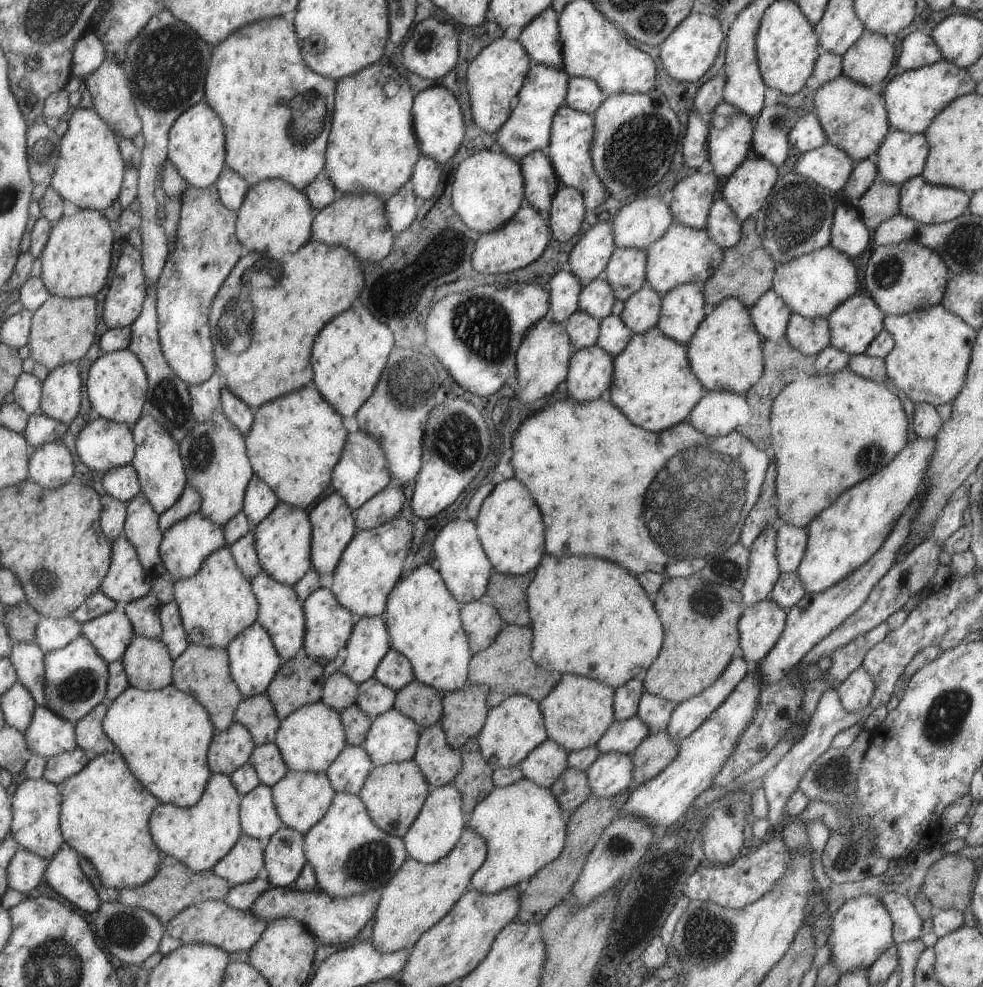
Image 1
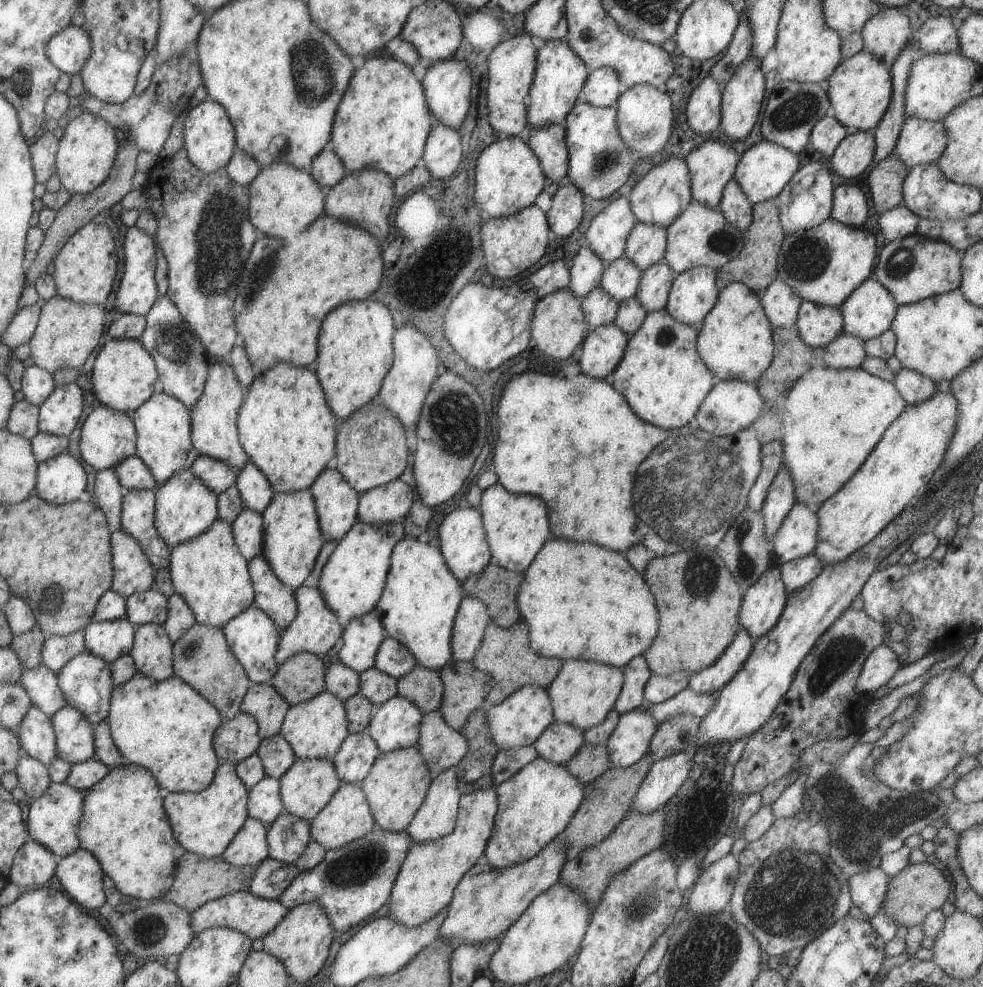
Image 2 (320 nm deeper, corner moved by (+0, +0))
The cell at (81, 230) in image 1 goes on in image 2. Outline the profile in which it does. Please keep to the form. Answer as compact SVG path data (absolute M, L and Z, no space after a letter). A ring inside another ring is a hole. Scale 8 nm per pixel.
M89 222L72 234L56 254L52 277L56 294L61 298L86 305L101 305L113 286L117 274L117 256L113 236L107 226Z

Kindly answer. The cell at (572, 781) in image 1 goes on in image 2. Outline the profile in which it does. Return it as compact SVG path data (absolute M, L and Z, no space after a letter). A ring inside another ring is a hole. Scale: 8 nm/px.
M585 742L564 765L568 772L583 785L612 767L605 745L590 745Z

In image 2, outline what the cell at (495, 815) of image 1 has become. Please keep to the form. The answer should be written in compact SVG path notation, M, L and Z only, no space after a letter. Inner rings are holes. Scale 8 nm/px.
M539 756L494 789L498 807L482 860L496 869L507 868L535 856L550 840L561 835L584 797L584 785L568 772L565 765Z

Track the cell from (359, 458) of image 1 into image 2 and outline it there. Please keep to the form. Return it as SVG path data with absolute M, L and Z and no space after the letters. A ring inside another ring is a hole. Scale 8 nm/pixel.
M376 399L359 406L337 424L334 440L334 456L337 458L335 469L358 494L398 479L403 468L407 466L409 448L406 445L405 428L398 418Z

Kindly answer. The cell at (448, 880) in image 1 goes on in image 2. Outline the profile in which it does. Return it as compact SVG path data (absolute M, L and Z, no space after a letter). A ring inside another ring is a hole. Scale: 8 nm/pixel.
M494 786L473 790L460 796L454 829L444 837L411 843L395 877L388 900L388 916L412 927L433 918L450 903L452 892L466 870L479 862L491 836L498 800Z

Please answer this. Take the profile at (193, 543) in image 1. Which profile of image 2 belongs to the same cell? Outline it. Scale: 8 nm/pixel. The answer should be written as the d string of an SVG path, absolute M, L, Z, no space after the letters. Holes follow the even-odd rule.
M190 468L177 471L172 477L156 485L153 492L154 525L161 540L169 548L203 533L218 517L216 494L201 483Z

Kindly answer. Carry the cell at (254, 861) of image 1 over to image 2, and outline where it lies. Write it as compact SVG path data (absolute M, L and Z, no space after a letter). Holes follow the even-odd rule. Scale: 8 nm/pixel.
M248 816L222 852L224 861L238 867L252 866L254 870L268 856L266 829L266 824Z

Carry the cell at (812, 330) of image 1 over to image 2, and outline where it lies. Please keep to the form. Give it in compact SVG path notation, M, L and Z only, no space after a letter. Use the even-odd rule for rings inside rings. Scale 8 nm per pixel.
M803 300L795 327L805 346L823 348L843 332L842 314L838 307Z

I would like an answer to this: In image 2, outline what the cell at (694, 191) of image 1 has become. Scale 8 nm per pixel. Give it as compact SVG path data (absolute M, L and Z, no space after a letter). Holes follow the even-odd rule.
M717 139L703 141L684 157L690 176L693 201L719 210L725 183L734 176L740 155L727 143Z

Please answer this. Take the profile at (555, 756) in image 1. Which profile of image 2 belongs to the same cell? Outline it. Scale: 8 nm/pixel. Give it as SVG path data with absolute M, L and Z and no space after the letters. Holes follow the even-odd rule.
M554 720L532 742L532 745L539 757L564 765L583 743L584 734L581 729Z

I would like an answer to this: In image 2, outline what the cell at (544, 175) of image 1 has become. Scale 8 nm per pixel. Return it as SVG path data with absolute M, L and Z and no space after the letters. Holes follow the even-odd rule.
M564 126L530 128L528 145L539 159L548 186L552 189L568 174L568 150L565 144Z

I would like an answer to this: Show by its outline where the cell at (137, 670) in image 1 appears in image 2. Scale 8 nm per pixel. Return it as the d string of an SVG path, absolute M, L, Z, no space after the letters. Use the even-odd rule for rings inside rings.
M145 623L134 629L129 655L137 671L153 681L162 681L173 675L172 640L163 625Z

